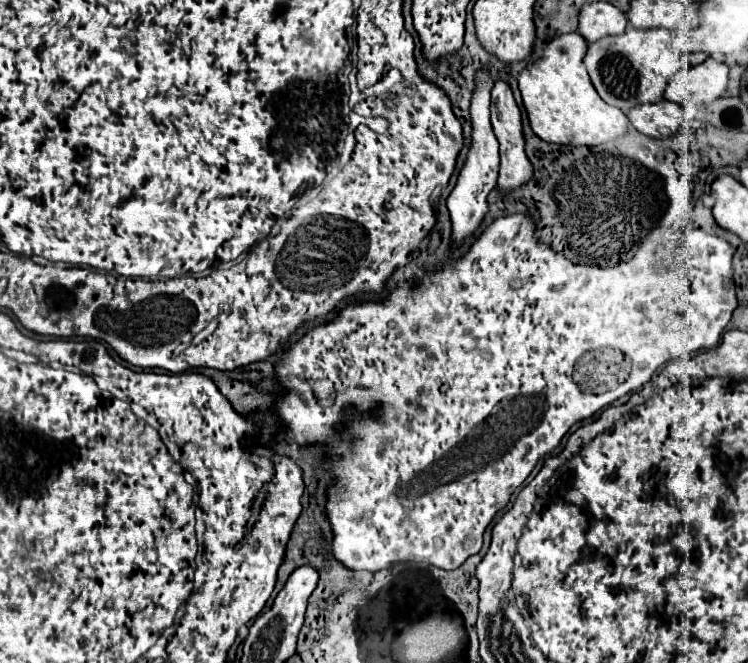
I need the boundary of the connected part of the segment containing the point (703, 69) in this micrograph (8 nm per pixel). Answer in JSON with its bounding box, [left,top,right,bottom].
[665,58,729,104]

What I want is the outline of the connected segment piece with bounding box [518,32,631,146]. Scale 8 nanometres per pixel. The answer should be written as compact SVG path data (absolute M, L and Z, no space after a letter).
M577 32L557 36L549 42L543 58L535 64L529 64L518 77L518 87L531 130L545 142L597 146L621 138L621 134L627 134L631 126L625 112L603 102L591 84L583 64L587 50L589 44Z

